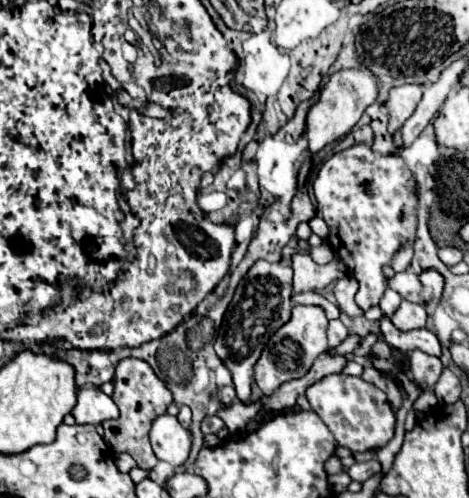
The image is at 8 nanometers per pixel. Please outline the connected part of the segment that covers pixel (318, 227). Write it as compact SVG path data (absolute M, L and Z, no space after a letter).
M313 217L309 222L309 226L312 229L312 232L321 238L328 237L329 234L329 228L326 222L320 217Z

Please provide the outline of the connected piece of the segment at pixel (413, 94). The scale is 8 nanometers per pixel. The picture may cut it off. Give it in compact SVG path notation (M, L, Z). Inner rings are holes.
M404 84L404 86L394 86L390 90L390 98L386 102L386 108L390 112L390 124L388 130L390 134L396 134L398 128L402 128L404 120L412 116L416 104L422 98L422 90L418 84Z

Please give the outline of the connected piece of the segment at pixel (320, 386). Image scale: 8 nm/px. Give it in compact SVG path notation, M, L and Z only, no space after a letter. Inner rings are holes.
M330 374L314 382L312 386L308 386L306 398L312 410L322 418L322 422L336 436L338 446L346 446L352 452L364 452L364 450L386 446L394 436L396 416L388 404L388 398L384 396L384 392L364 382L362 378Z

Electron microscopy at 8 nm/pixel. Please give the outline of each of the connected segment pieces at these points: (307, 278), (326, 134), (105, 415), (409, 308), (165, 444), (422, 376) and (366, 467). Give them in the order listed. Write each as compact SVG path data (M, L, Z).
M296 252L292 256L292 270L294 270L294 290L322 290L332 280L346 276L344 262L334 258L330 264L316 264L308 252Z
M352 68L352 70L338 70L330 76L328 84L320 90L318 100L310 106L306 114L306 138L308 150L314 154L322 150L328 142L334 142L346 136L352 126L360 120L366 106L370 106L378 96L376 78L366 68Z
M80 388L78 404L72 410L76 424L100 424L118 416L118 406L100 388Z
M402 300L400 308L392 316L392 322L400 330L416 330L416 328L424 328L426 318L428 318L428 314L420 304L412 304L408 300Z
M162 414L154 420L150 430L152 450L160 460L170 462L172 466L182 466L188 458L192 440L190 432L180 426L176 416Z
M414 350L410 354L410 372L418 384L432 388L442 372L442 362L436 356L428 356L420 350Z
M372 458L372 460L368 460L368 462L356 462L354 466L348 468L350 478L356 480L356 482L364 482L364 480L368 480L368 478L372 478L374 474L380 474L380 472L382 472L382 466L380 466L378 458Z

